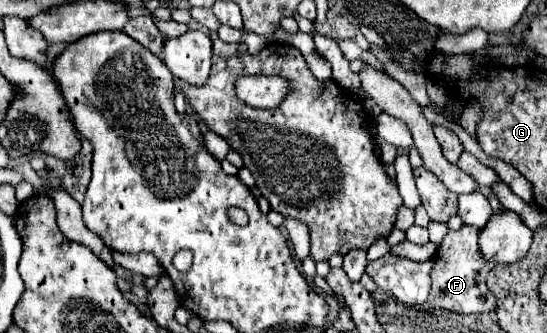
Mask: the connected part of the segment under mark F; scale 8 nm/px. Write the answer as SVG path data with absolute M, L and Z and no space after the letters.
M462 225L458 231L448 231L438 253L434 255L432 291L428 297L430 307L440 307L456 313L484 313L496 307L496 299L486 287L486 275L492 265L482 257L478 247L478 227Z

